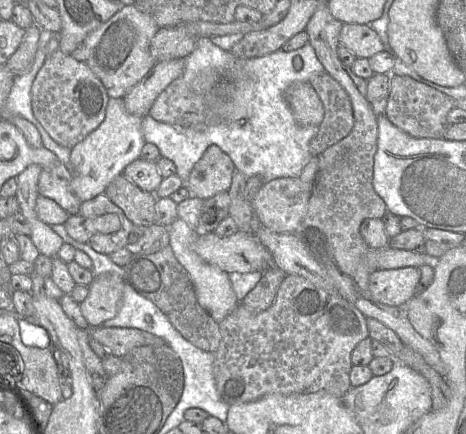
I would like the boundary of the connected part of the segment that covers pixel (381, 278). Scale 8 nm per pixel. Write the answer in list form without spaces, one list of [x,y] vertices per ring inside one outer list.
[[[417,267],[379,269],[369,276],[369,292],[378,302],[405,307],[415,296],[415,288],[420,277],[421,272]]]

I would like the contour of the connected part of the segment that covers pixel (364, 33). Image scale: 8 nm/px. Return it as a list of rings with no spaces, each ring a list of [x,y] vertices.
[[[357,23],[343,24],[339,45],[346,47],[357,58],[367,59],[385,49],[378,34],[370,25]]]

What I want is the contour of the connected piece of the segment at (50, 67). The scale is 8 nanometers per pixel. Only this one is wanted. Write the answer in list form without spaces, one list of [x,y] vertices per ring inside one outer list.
[[[55,50],[47,55],[31,86],[32,111],[59,145],[73,148],[103,121],[109,96],[100,79],[87,64]]]

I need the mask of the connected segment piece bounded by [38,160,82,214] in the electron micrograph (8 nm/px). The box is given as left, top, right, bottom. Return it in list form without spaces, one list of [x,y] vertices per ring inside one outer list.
[[[59,160],[54,165],[43,167],[38,180],[38,193],[55,201],[69,214],[78,214],[82,201],[71,190],[72,174]]]

